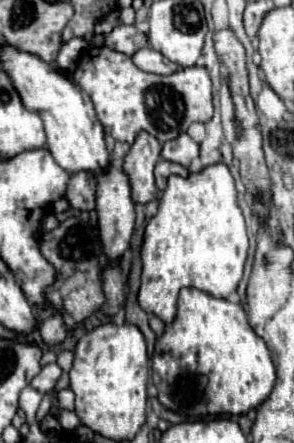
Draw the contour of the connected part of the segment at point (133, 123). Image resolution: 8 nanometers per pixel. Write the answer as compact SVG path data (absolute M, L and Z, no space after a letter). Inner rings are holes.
M104 45L82 51L72 79L88 93L106 135L132 143L138 131L148 131L160 143L184 133L190 123L212 117L212 81L206 67L186 67L172 75L154 75L138 69L130 57Z

